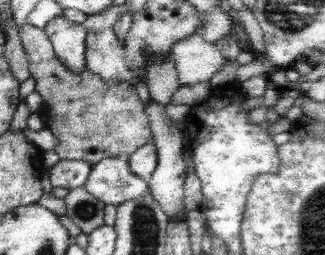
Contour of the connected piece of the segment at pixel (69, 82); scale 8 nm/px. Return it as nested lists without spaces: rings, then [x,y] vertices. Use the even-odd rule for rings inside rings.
[[[25,22],[20,29],[29,60],[29,73],[42,97],[40,113],[49,115],[46,129],[57,138],[55,154],[60,160],[80,160],[91,165],[103,158],[131,155],[151,141],[149,118],[137,90],[131,84],[109,86],[85,68],[80,74],[69,72],[57,58],[44,30]]]

